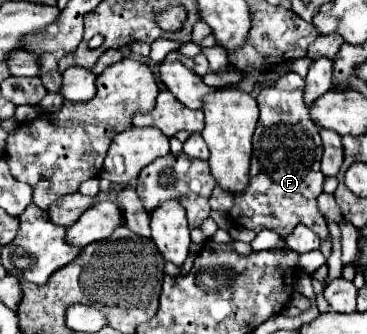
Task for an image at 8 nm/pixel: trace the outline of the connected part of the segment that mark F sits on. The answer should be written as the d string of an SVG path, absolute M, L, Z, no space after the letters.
M295 72L279 78L275 86L263 88L257 96L261 110L257 130L253 134L253 158L249 184L245 192L235 194L229 216L233 224L261 232L275 230L281 238L287 238L295 224L305 224L323 240L329 230L325 218L317 208L317 196L323 192L321 162L321 136L319 126L309 118L309 108L303 102L303 78Z

